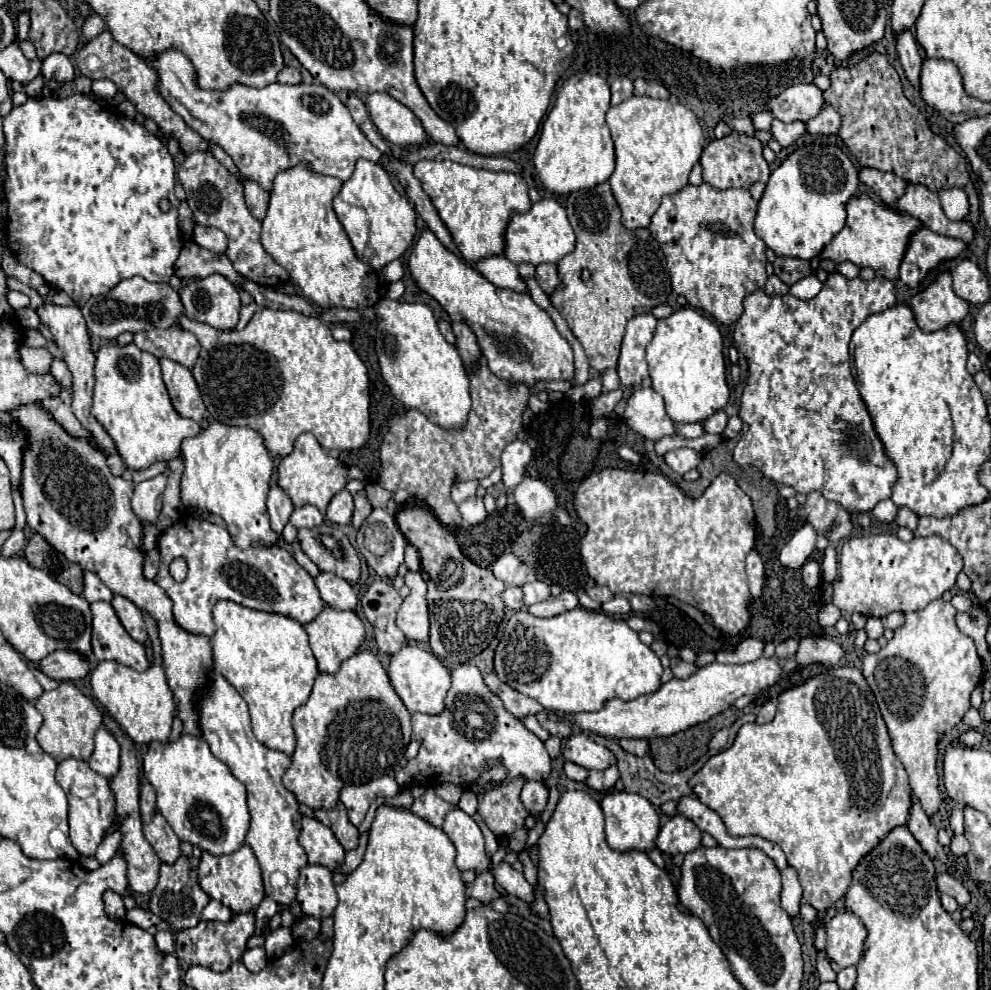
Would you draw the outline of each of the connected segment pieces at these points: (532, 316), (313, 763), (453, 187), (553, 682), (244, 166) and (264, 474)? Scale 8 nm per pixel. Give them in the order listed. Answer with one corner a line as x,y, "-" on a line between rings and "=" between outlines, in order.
424,229
412,247
408,271
412,281
434,297
452,321
464,321
470,325
494,375
526,385
532,385
538,379
570,381
576,385
574,353
570,343
556,331
550,315
540,309
530,295
494,287
486,277
452,255
430,229
=
358,651
350,659
342,661
336,673
320,673
316,677
310,699
294,711
294,729
298,745
292,755
292,765
282,777
282,783
296,795
300,803
306,803
312,809
334,807
338,803
340,789
346,785
360,785
388,775
404,757
412,735
410,713
406,705
390,685
380,661
370,651
=
422,159
414,165
414,177
422,183
424,193
432,199
460,253
470,263
488,255
502,255
504,229
510,217
528,211
532,205
526,181
518,173
496,173
452,161
=
576,607
562,615
542,619
520,609
504,625
504,635
494,655
494,673
500,681
522,695
536,699
548,711
592,713
600,711
610,699
630,701
656,691
660,687
662,665
654,651
638,639
638,633
632,631
626,621
612,619
602,611
=
166,49
146,59
158,75
156,89
164,101
200,133
206,141
218,143
236,163
242,177
258,181
266,191
272,189
276,171
294,167
302,159
322,173
348,181
356,159
382,159
382,153
364,137
352,121
348,107
320,83
280,85
272,83
254,89
232,83
226,91
200,89
198,75
190,59
178,49
=
210,421
200,435
182,441
180,455
184,461
180,499
186,507
220,515
238,547
268,547
276,543
278,535
270,529
266,507
274,461
258,431

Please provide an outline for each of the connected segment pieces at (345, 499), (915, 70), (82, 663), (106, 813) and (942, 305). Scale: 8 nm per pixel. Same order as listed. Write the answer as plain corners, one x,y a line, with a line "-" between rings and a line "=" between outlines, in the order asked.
342,489
336,497
332,497
326,509
326,519
330,519
336,525
348,525
352,519
352,511
354,511
352,495
346,489
=
904,31
896,37
896,49
900,63
904,67
906,79
914,89
920,89
920,73
922,73
922,55
918,53
916,39
912,31
=
76,649
54,651
40,661
40,671
56,681
84,679
90,673
90,669
92,669
92,661
=
64,759
58,763
56,781
64,789
68,797
68,825
70,825
70,841
80,855
92,857
106,831
112,827
112,791
108,787
108,779
90,769
86,761
80,759
=
950,273
938,275
930,287
916,293
910,299
910,309
914,311
918,327
926,333
960,325
968,315
968,303
954,293

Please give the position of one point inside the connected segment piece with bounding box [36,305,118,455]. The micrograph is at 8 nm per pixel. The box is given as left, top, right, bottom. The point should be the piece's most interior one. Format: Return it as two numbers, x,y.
67,325

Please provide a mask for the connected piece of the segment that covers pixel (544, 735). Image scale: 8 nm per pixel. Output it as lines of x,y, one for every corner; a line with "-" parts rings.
528,715
528,717
524,717
524,719
522,719
522,723
526,725
526,729
530,729
530,731
532,731
536,737
540,737
542,741
550,737
550,733
548,733
546,729
542,729
542,727
540,727
540,723
536,721
536,717
534,717
534,715

